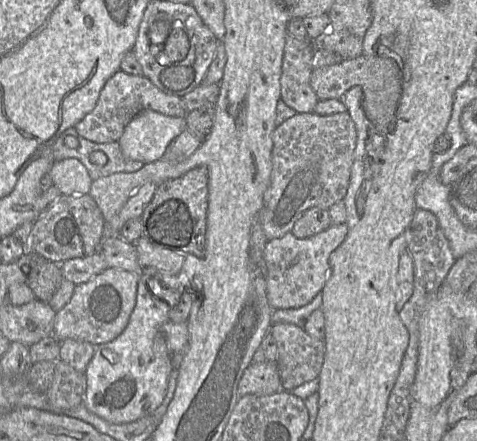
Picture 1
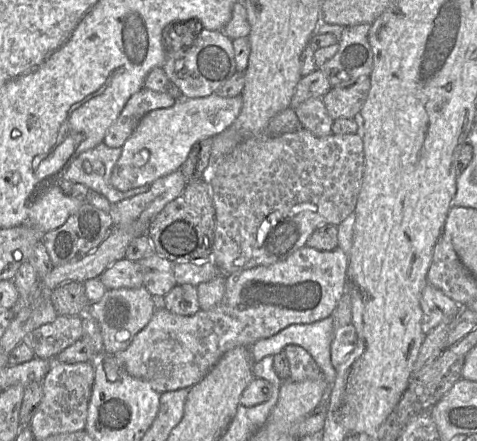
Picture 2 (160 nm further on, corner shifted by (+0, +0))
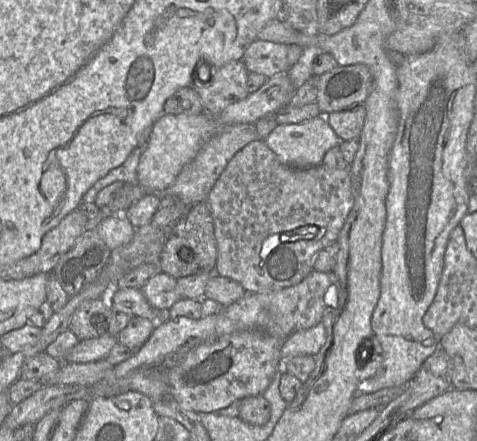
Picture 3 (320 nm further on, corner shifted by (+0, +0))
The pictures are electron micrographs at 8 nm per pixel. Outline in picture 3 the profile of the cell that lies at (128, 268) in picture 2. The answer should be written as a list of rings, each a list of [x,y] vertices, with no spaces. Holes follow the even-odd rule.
[[[158,271],[141,289],[149,304],[156,310],[169,311],[182,297],[176,290],[177,279]]]

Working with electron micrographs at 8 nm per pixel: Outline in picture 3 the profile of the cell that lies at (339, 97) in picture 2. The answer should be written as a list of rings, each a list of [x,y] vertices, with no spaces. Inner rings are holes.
[[[364,104],[357,105],[351,109],[333,112],[324,115],[325,120],[335,131],[341,140],[358,140],[361,135],[366,117]]]

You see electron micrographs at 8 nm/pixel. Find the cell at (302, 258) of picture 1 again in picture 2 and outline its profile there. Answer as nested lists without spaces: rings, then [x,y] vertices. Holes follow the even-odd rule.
[[[306,245],[283,261],[226,275],[224,296],[216,306],[210,310],[199,309],[192,316],[177,315],[165,308],[155,310],[148,324],[131,344],[115,353],[114,358],[131,376],[147,381],[159,394],[190,389],[229,350],[236,347],[250,348],[258,340],[269,338],[292,324],[309,324],[332,315],[346,291],[347,267],[348,256],[339,246],[330,251],[320,251]]]

